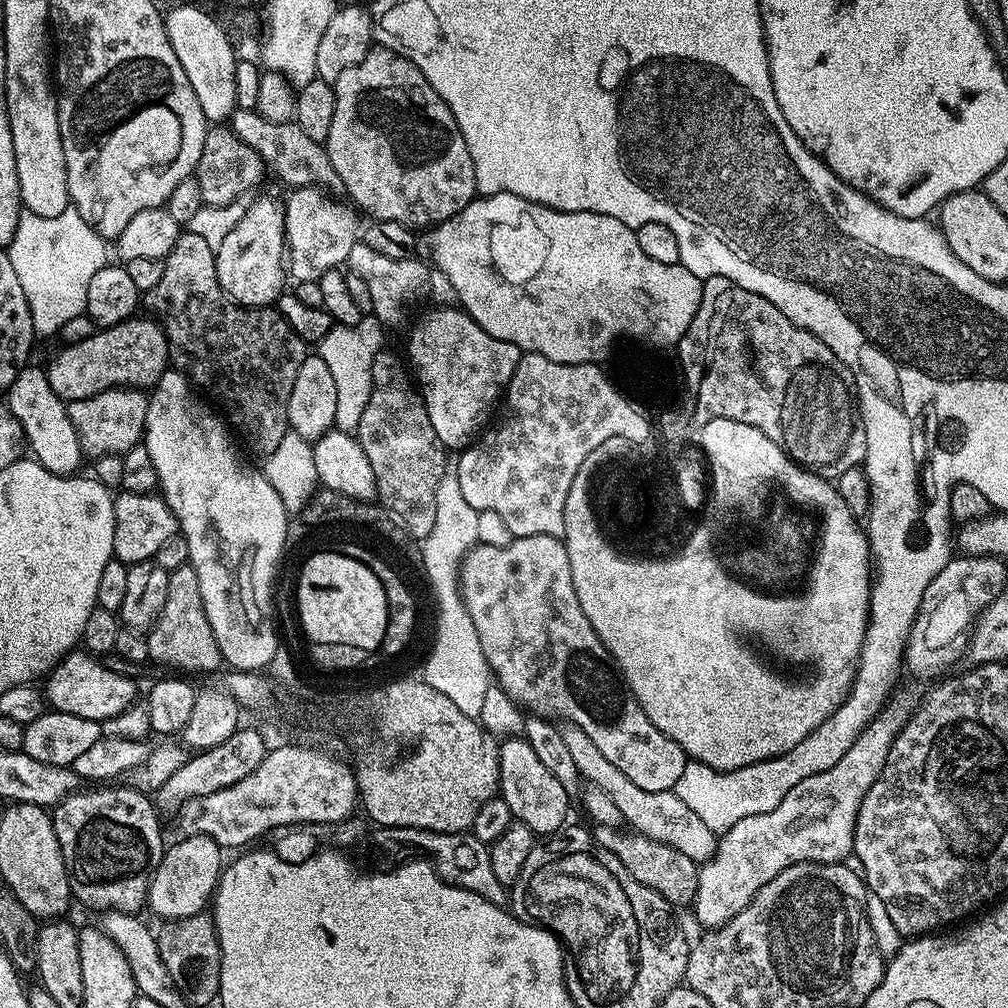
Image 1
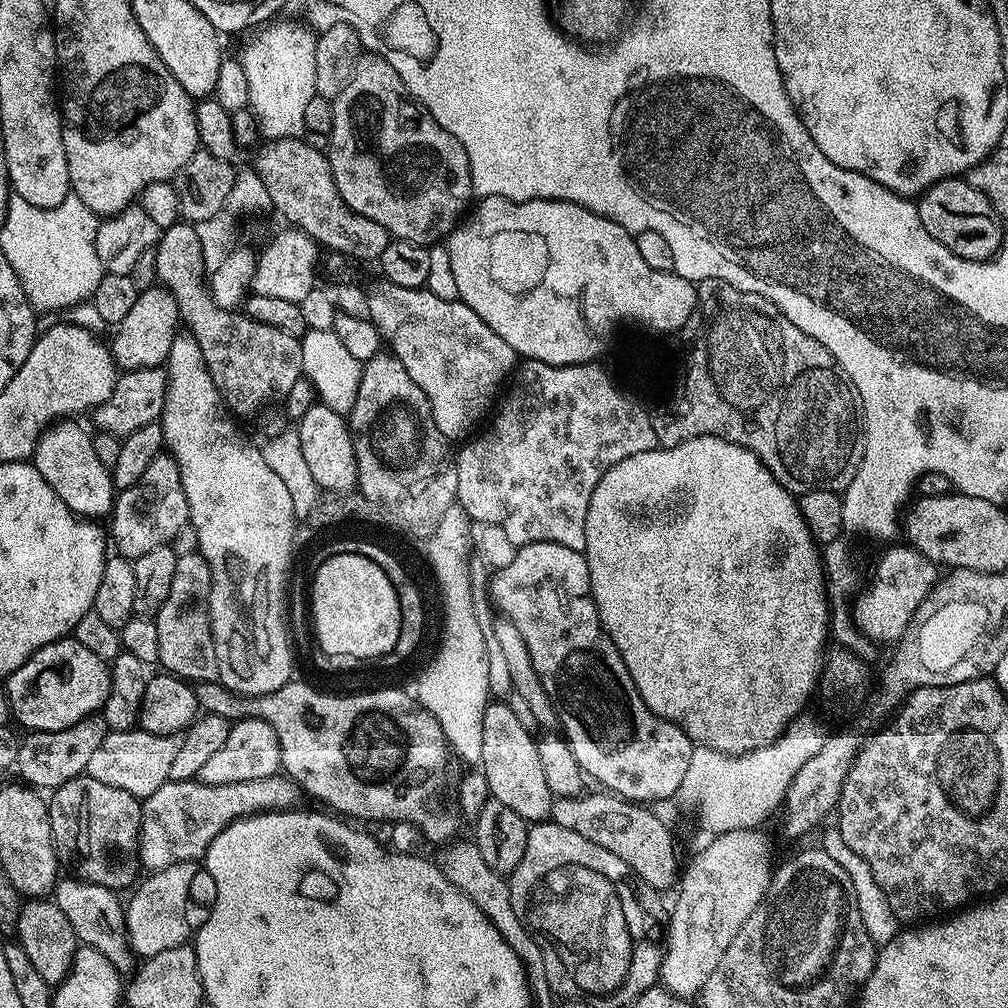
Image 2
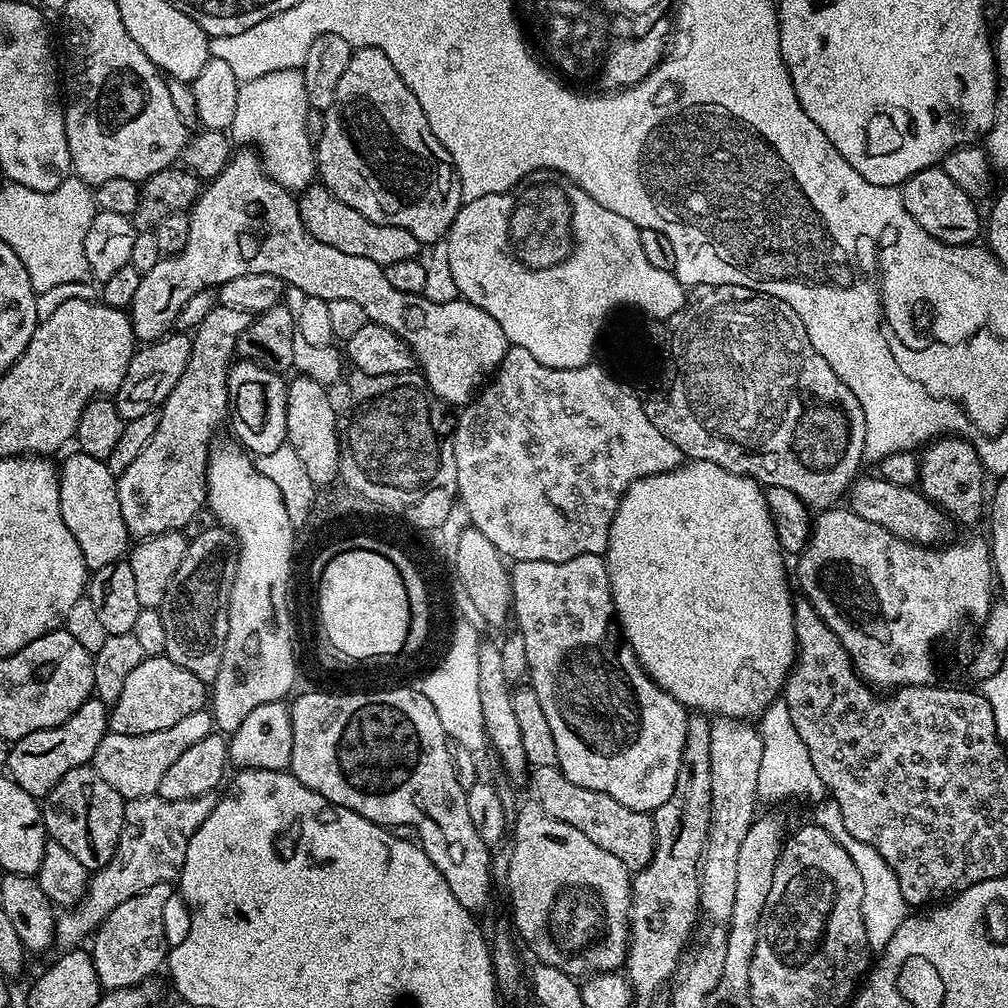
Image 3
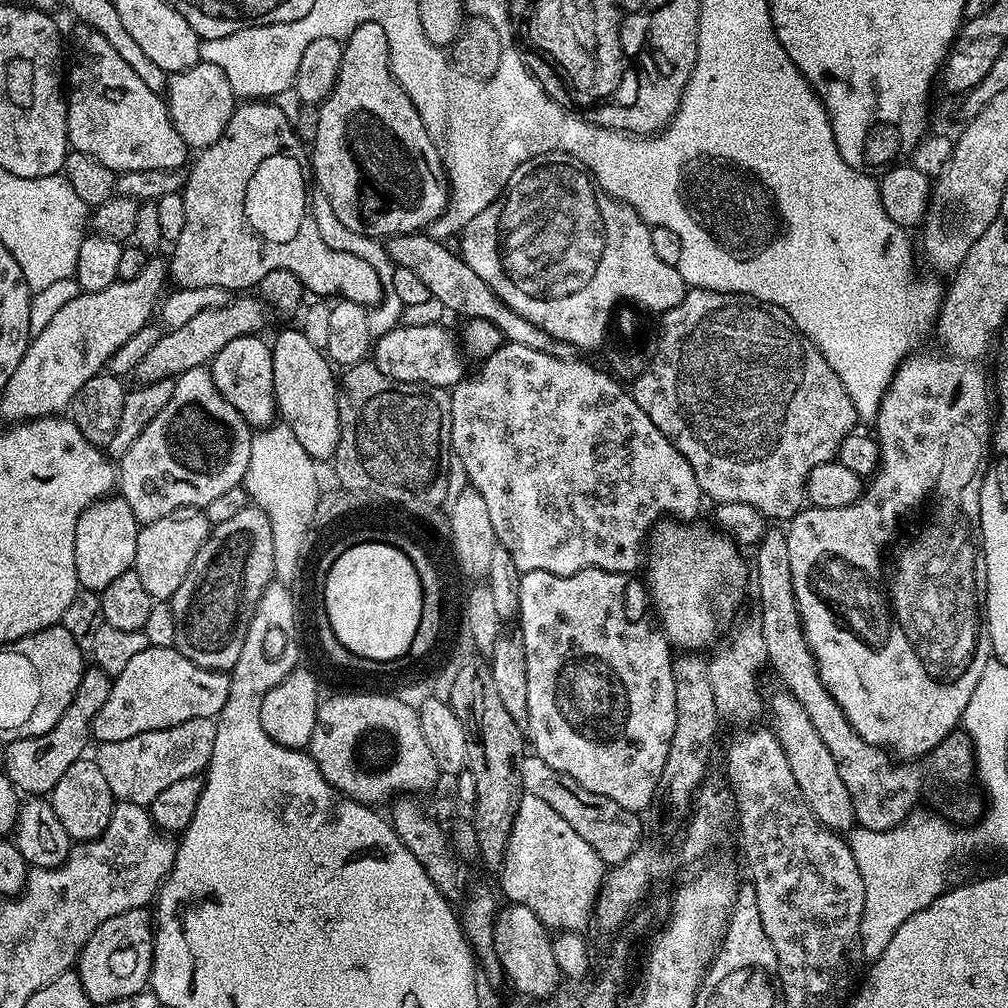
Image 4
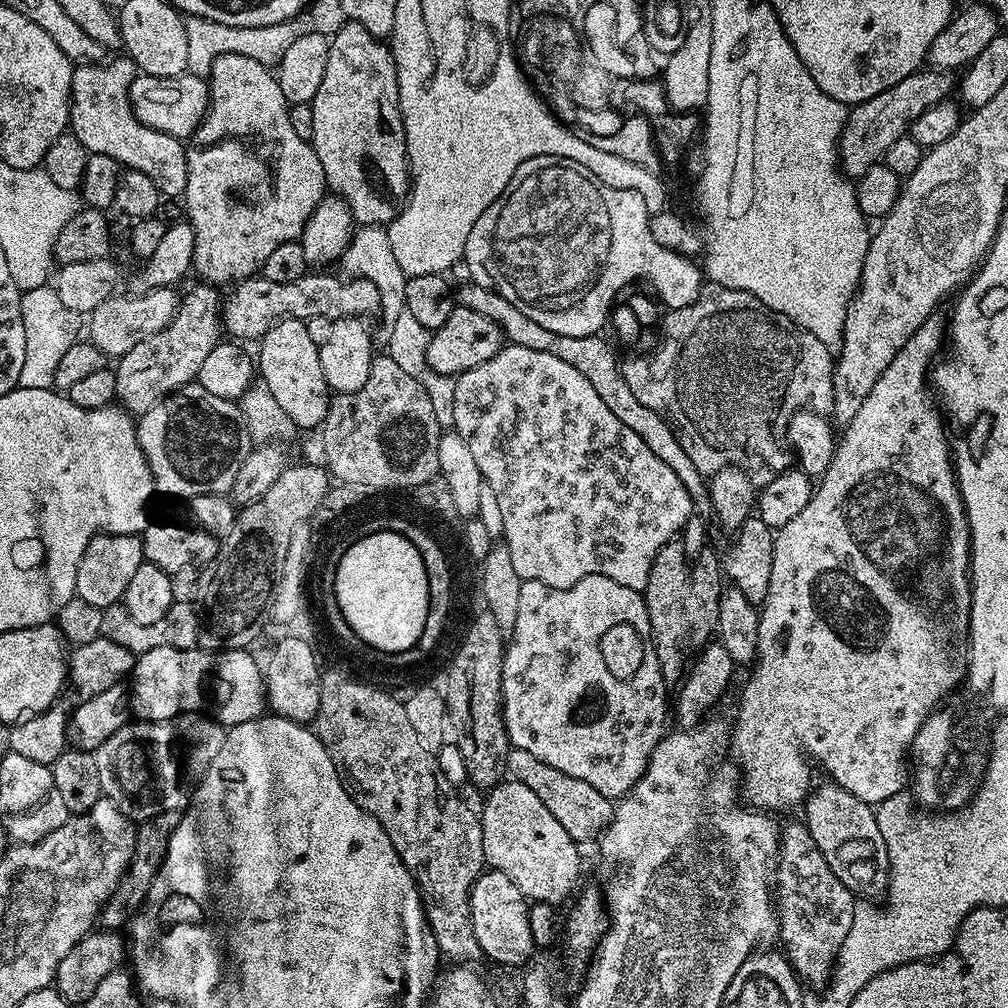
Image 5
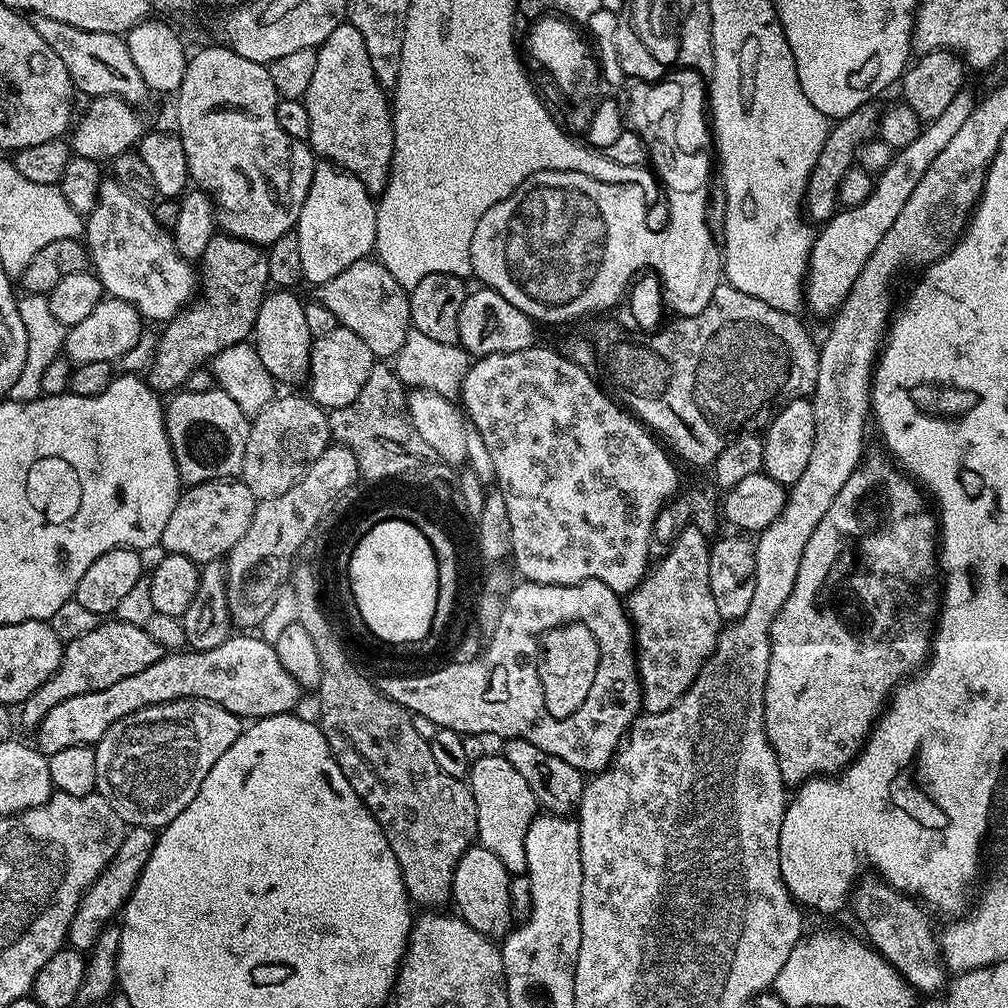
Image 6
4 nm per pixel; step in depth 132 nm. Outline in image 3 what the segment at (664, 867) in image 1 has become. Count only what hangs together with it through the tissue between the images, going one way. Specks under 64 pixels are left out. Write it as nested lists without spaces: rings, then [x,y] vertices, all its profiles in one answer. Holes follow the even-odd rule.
[[[557,766],[532,768],[527,773],[527,782],[528,792],[532,795],[529,796],[531,803],[542,806],[542,810],[546,810],[550,818],[558,822],[566,822],[566,826],[574,826],[574,830],[582,830],[582,834],[586,834],[586,838],[590,838],[594,846],[602,846],[606,854],[614,854],[614,858],[618,858],[618,862],[622,862],[622,866],[626,866],[629,873],[640,872],[648,865],[654,854],[654,822],[649,813],[630,810],[630,806],[622,806],[622,802],[614,802],[610,794],[602,794],[598,790],[586,790],[586,786],[577,786],[575,782],[570,782],[570,778],[561,774]]]

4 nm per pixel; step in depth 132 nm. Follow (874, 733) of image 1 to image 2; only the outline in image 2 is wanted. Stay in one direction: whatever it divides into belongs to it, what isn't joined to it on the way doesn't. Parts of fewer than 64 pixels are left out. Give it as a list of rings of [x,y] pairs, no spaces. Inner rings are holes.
[[[743,828],[742,830],[730,830],[729,832],[713,835],[711,837],[712,841],[701,850],[700,856],[696,857],[689,866],[687,863],[678,884],[680,893],[677,894],[676,905],[672,908],[672,921],[669,924],[667,921],[666,924],[666,947],[664,948],[664,961],[660,967],[659,983],[667,988],[672,995],[692,998],[704,989],[706,978],[710,978],[710,974],[714,974],[714,969],[718,966],[718,962],[722,962],[722,954],[726,954],[726,946],[730,946],[730,942],[734,942],[734,934],[738,934],[738,930],[742,930],[746,918],[750,918],[750,914],[754,914],[754,910],[764,900],[764,895],[768,893],[768,887],[772,885],[774,863],[772,864],[772,852],[768,849],[768,840],[762,833],[763,831],[754,828]]]

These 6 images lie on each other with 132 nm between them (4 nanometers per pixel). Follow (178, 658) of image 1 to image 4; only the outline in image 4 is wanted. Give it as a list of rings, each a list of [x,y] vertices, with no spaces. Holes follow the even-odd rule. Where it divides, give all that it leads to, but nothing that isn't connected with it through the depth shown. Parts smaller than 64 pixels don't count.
[[[255,506],[238,510],[234,518],[215,525],[209,531],[202,550],[190,562],[190,570],[186,578],[182,578],[182,586],[174,590],[171,598],[174,614],[174,646],[194,666],[202,666],[211,672],[231,673],[238,662],[238,654],[242,654],[242,642],[246,638],[248,617],[256,609],[256,603],[268,584],[274,580],[274,530],[270,530],[270,518],[264,511]]]

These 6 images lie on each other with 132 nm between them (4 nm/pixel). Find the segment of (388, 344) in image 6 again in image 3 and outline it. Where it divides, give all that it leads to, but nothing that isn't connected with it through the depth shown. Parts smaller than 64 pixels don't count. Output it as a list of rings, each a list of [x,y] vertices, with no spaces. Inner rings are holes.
[[[188,334],[165,335],[163,338],[148,342],[133,352],[132,361],[126,370],[126,378],[122,378],[122,386],[114,393],[116,409],[122,414],[125,422],[134,418],[142,418],[142,414],[159,409],[164,399],[178,386],[178,378],[186,370],[186,362],[190,362],[192,337]]]

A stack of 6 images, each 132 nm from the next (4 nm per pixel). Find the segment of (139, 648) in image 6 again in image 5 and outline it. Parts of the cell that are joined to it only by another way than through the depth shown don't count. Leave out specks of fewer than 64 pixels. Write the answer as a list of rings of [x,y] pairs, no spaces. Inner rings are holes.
[[[99,636],[94,642],[77,644],[70,652],[70,667],[67,683],[76,691],[76,696],[61,695],[44,712],[21,720],[10,727],[10,746],[14,754],[22,754],[22,758],[30,758],[33,762],[51,765],[69,747],[68,723],[72,717],[72,709],[77,708],[82,700],[94,698],[94,694],[102,694],[102,690],[110,690],[110,686],[129,676],[136,664],[136,656],[126,646],[118,646],[118,642],[110,642],[105,636]]]

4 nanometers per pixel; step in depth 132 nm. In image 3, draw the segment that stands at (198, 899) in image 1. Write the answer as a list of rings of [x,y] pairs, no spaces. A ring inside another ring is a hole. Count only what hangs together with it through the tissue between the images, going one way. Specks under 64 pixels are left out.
[[[171,883],[150,886],[150,890],[129,898],[122,906],[114,906],[100,923],[91,937],[90,951],[101,989],[113,992],[142,984],[153,979],[159,968],[161,971],[165,967],[170,940],[164,937],[164,911],[172,900],[172,892],[174,896]]]

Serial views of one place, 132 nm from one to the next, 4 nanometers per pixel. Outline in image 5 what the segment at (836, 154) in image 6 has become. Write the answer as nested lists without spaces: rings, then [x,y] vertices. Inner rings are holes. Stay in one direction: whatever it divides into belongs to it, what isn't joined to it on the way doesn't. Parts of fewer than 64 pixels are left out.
[[[921,70],[902,78],[902,82],[898,82],[893,88],[882,90],[882,94],[874,94],[874,98],[863,100],[861,104],[855,105],[844,120],[844,128],[840,132],[838,163],[844,175],[849,178],[858,178],[862,174],[866,174],[866,170],[870,170],[870,166],[881,163],[886,150],[890,150],[890,146],[894,146],[894,142],[898,142],[898,138],[911,133],[914,121],[922,114],[926,114],[926,110],[930,110],[930,106],[941,104],[942,101],[953,95],[954,76],[953,80],[952,76],[953,73],[948,70]]]

